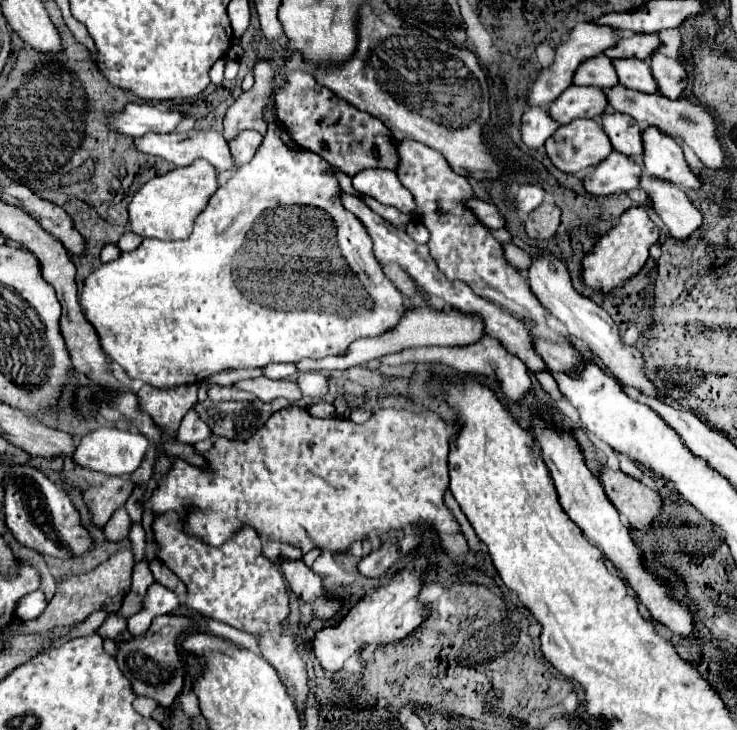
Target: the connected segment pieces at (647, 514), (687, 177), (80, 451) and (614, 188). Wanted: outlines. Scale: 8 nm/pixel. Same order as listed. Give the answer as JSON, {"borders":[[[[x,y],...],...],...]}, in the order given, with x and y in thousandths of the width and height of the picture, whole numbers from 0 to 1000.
{"borders":[[[[814,638],[814,658],[825,685],[852,712],[858,723],[879,726],[882,715],[896,704],[896,679],[874,660],[822,638]]],[[[874,175],[871,195],[877,236],[882,236],[890,244],[920,252],[931,260],[950,258],[950,244],[934,230],[925,205],[912,186],[904,186],[893,175]]],[[[133,586],[122,595],[117,595],[109,608],[100,616],[100,636],[125,647],[138,647],[144,652],[174,652],[179,649],[190,633],[195,630],[198,614],[204,611],[204,605],[185,589],[160,589],[160,586]]],[[[830,208],[790,247],[790,255],[798,266],[828,268],[866,258],[868,238],[871,238],[868,227],[860,225],[852,214]]]]}

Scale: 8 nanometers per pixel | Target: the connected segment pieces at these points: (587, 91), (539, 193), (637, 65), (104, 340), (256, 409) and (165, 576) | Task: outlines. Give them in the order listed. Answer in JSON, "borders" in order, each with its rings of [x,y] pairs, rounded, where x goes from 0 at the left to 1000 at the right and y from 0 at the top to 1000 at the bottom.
{"borders":[[[[773,118],[752,142],[746,142],[744,153],[757,170],[773,170],[782,162],[806,162],[811,164],[822,153],[825,137],[814,121],[801,118]]],[[[708,252],[700,268],[700,285],[706,290],[706,296],[714,296],[716,290],[722,290],[725,285],[730,285],[738,274],[738,258],[733,252]]],[[[836,79],[833,82],[833,96],[839,101],[839,112],[855,123],[866,126],[890,126],[887,107],[882,101],[882,90],[877,82],[866,79]]],[[[372,148],[366,151],[366,162],[364,162],[364,164],[369,164],[369,167],[366,167],[366,175],[364,175],[364,181],[361,181],[361,186],[358,186],[355,200],[353,200],[350,208],[345,211],[345,216],[342,216],[336,225],[331,225],[328,230],[323,230],[323,233],[318,236],[318,241],[315,241],[304,255],[299,255],[299,258],[293,260],[293,266],[285,271],[285,277],[280,279],[280,285],[271,290],[271,296],[269,296],[269,301],[266,301],[266,307],[263,307],[263,315],[261,315],[261,321],[258,321],[252,329],[217,332],[217,329],[209,329],[209,326],[198,326],[198,329],[193,329],[193,334],[187,337],[187,342],[171,345],[171,348],[166,348],[160,356],[147,359],[147,362],[138,362],[133,370],[128,370],[128,373],[114,384],[114,395],[111,395],[111,403],[109,403],[111,427],[114,427],[117,438],[130,449],[130,458],[133,458],[133,463],[136,463],[136,474],[138,474],[141,485],[147,485],[157,499],[163,499],[163,501],[168,504],[168,510],[171,510],[179,521],[190,521],[190,523],[204,526],[204,529],[209,529],[209,532],[214,532],[214,534],[231,534],[231,532],[244,529],[244,526],[271,526],[277,518],[282,518],[282,515],[288,515],[288,512],[296,512],[296,510],[301,510],[301,507],[309,507],[309,504],[336,504],[336,501],[339,501],[339,504],[358,504],[358,501],[364,501],[366,496],[393,496],[393,499],[404,499],[410,490],[426,490],[426,493],[429,493],[429,490],[440,490],[440,488],[459,488],[459,485],[468,482],[472,474],[475,474],[480,466],[486,466],[488,460],[516,460],[518,455],[535,449],[535,447],[540,444],[543,433],[548,430],[548,422],[551,422],[551,419],[548,419],[548,405],[545,405],[545,403],[537,397],[537,392],[521,378],[521,373],[518,373],[513,356],[507,353],[505,329],[502,329],[502,323],[497,321],[497,312],[494,312],[486,301],[480,301],[480,296],[461,279],[461,268],[459,268],[461,255],[459,255],[459,249],[456,249],[456,244],[453,244],[453,236],[450,236],[453,230],[450,230],[442,219],[437,219],[431,211],[426,211],[426,208],[418,208],[418,205],[399,208],[399,205],[393,205],[393,203],[380,192],[380,181],[383,181],[383,178],[388,181],[388,175],[383,175],[383,170],[377,167]]],[[[288,551],[266,553],[263,562],[282,581],[290,597],[309,603],[336,603],[372,564],[369,553],[342,551]]],[[[206,767],[206,770],[204,770],[204,781],[206,781],[209,795],[212,795],[214,800],[225,800],[225,805],[236,808],[242,816],[250,816],[250,814],[252,814],[252,803],[250,803],[220,770]]]]}

